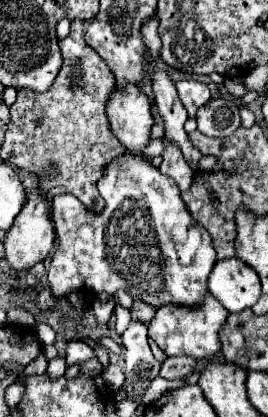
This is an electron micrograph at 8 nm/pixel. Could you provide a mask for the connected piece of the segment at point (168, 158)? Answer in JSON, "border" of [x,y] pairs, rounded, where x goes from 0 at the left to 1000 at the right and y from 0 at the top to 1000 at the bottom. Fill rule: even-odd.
{"border":[[[604,326],[604,336],[612,336],[612,365],[604,365],[612,384],[604,384],[597,412],[649,427],[657,441],[672,446],[672,456],[694,456],[724,432],[724,412],[701,398],[701,388],[687,384],[672,355],[657,355],[657,345],[642,345],[619,326]]]}

